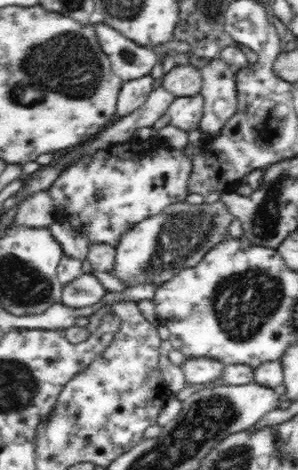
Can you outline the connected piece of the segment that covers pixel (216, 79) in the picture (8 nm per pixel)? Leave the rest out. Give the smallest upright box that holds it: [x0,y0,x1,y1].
[200,57,237,134]

